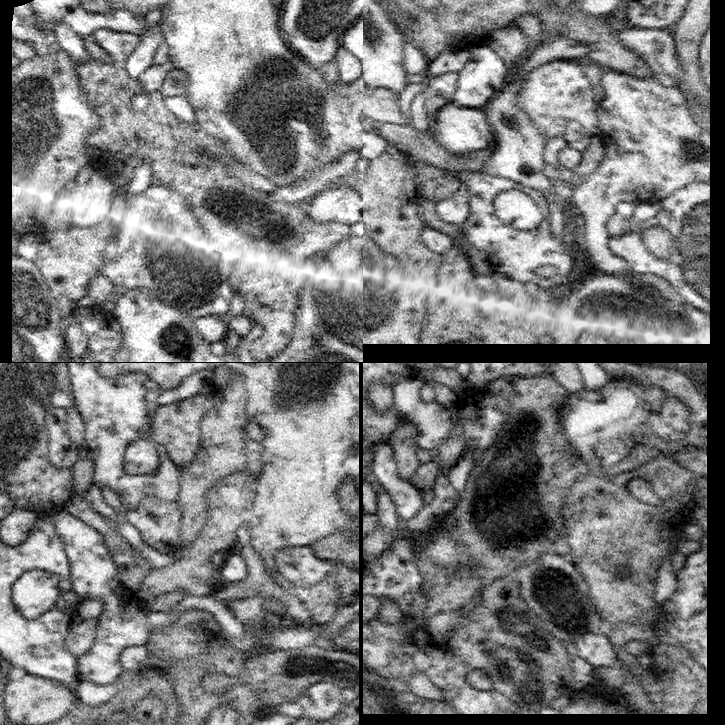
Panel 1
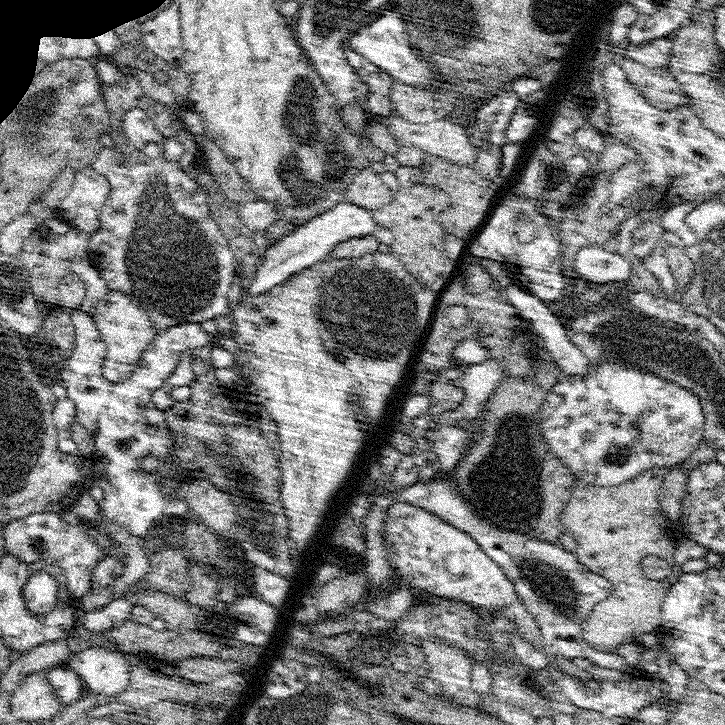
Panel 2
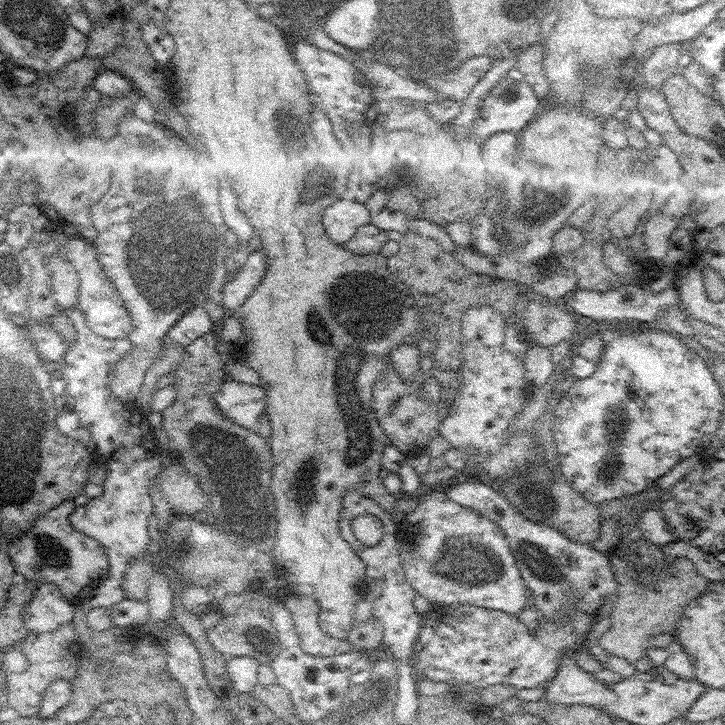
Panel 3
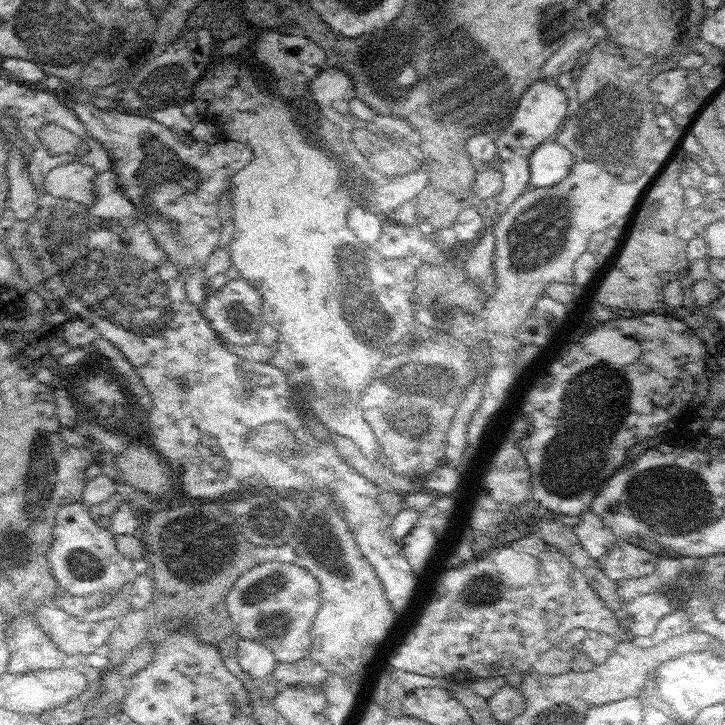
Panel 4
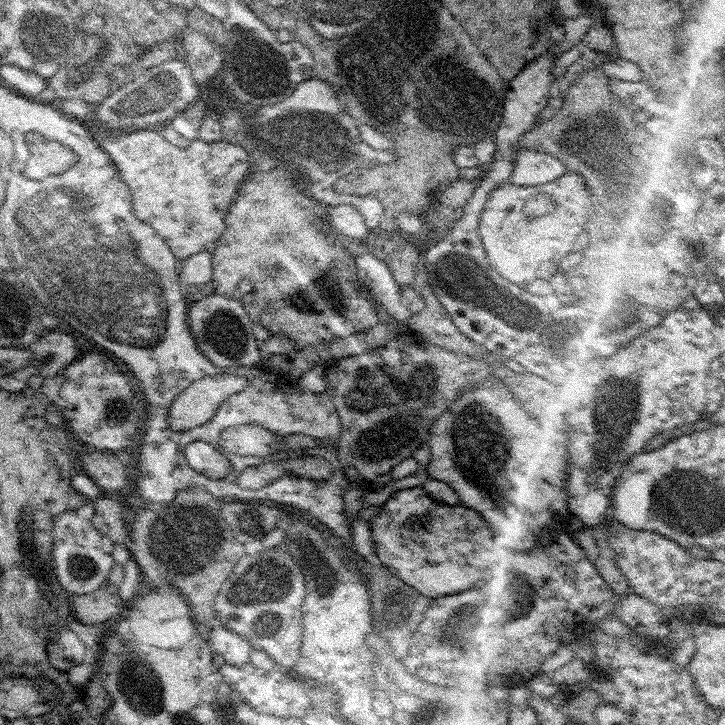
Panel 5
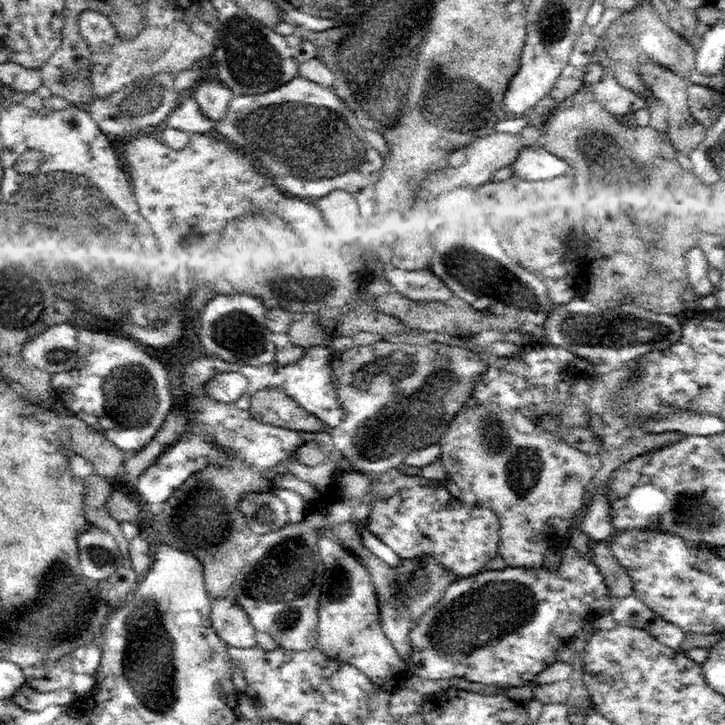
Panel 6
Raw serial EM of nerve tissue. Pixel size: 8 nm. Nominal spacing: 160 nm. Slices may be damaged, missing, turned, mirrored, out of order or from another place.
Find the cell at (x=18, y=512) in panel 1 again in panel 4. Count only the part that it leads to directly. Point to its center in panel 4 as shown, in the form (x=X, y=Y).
(x=86, y=560)

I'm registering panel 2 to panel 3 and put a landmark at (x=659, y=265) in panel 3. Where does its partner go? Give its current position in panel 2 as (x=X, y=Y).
(x=637, y=256)

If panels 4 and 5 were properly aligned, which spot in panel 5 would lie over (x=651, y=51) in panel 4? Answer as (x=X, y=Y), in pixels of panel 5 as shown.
(x=639, y=54)

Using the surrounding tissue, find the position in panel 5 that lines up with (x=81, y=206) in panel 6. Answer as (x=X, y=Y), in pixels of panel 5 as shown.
(x=86, y=214)

